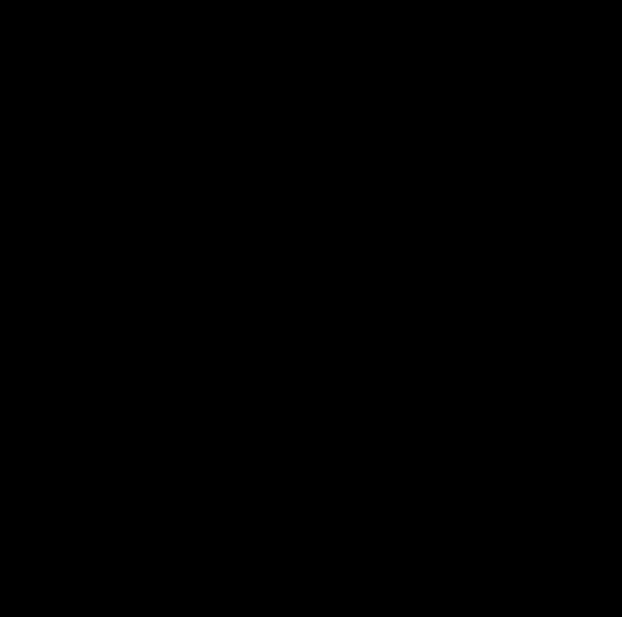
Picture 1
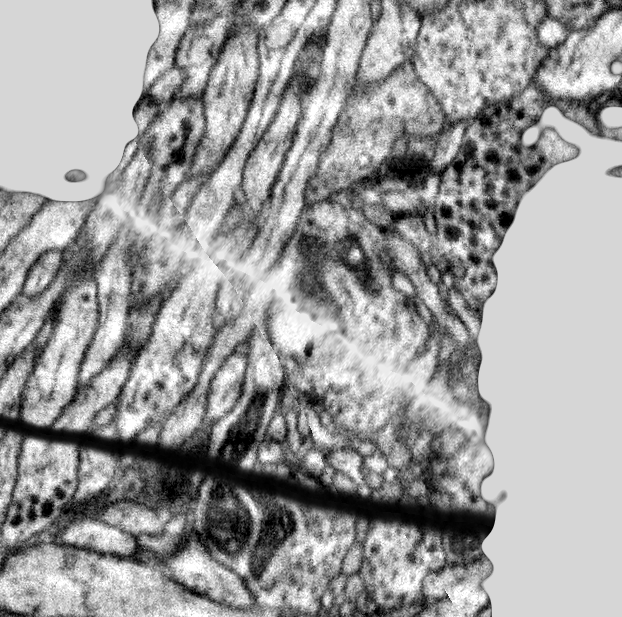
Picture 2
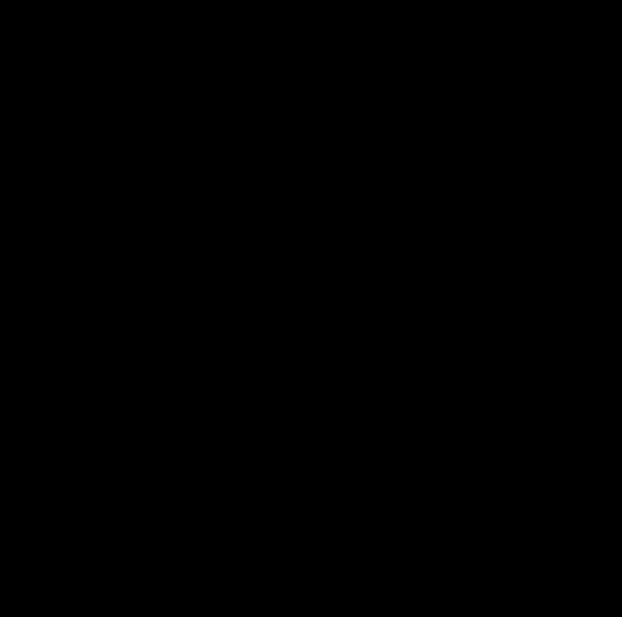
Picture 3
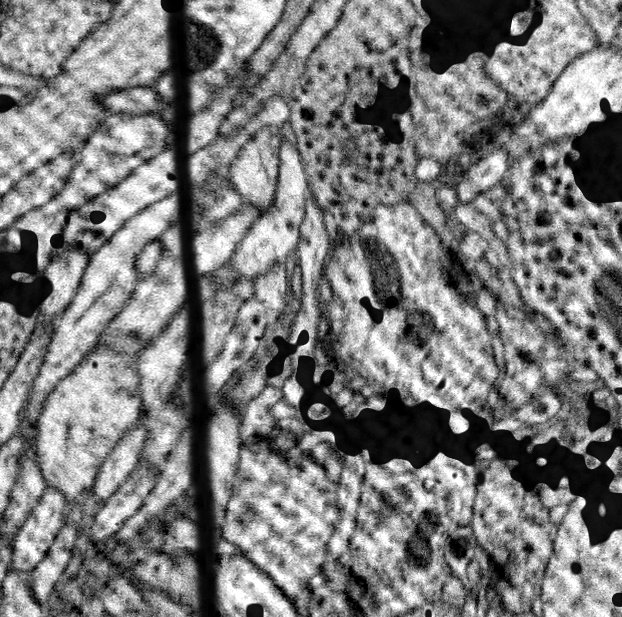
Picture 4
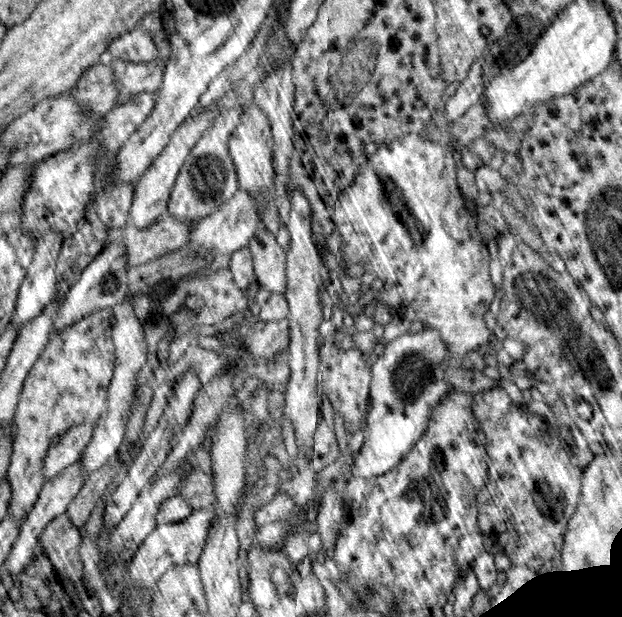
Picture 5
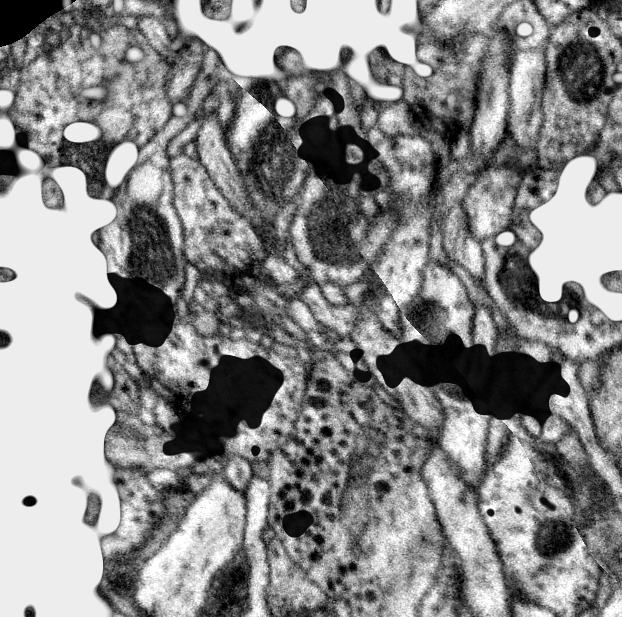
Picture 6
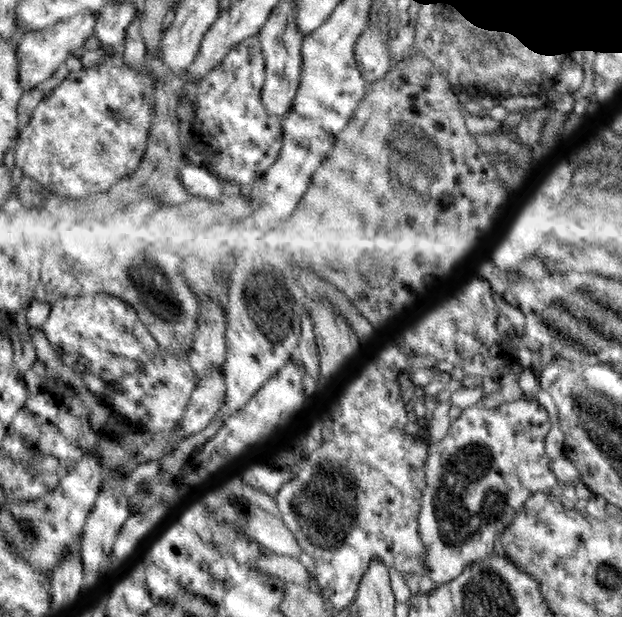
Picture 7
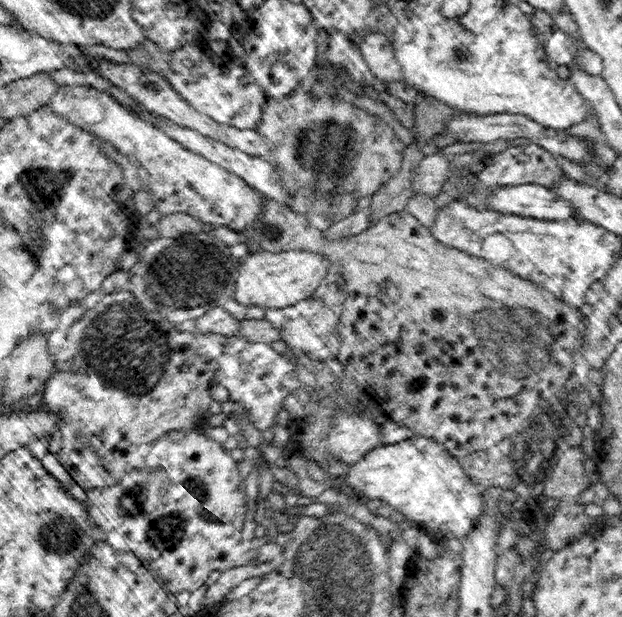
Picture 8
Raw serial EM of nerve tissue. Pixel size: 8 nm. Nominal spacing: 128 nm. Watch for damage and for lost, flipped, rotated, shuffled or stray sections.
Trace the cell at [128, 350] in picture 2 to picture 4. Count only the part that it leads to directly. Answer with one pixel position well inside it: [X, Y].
[31, 545]

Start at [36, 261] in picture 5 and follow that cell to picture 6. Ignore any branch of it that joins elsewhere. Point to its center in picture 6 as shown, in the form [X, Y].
[524, 118]

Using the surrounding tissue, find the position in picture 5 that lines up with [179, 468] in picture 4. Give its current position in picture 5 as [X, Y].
[140, 422]

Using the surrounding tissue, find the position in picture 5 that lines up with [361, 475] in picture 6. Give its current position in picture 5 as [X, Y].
[342, 81]

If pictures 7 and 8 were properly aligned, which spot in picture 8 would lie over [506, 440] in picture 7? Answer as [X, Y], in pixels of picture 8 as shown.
[223, 532]

